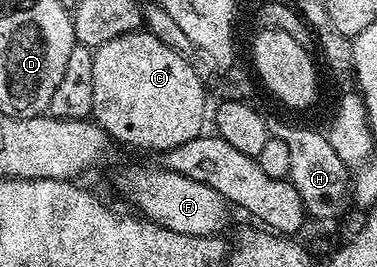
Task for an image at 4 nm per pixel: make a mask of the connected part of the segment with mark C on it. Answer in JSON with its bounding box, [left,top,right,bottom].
[91,29,209,153]

